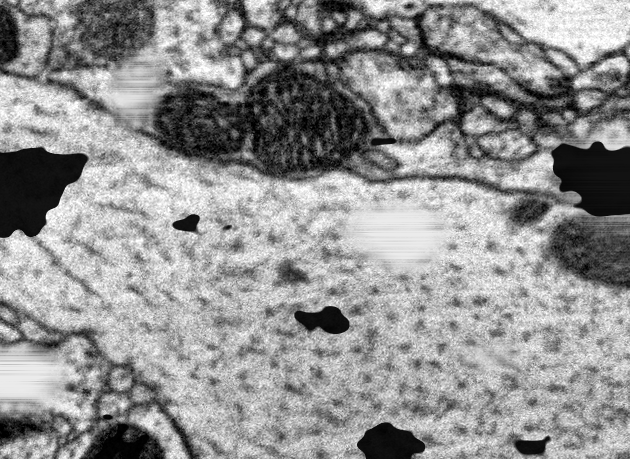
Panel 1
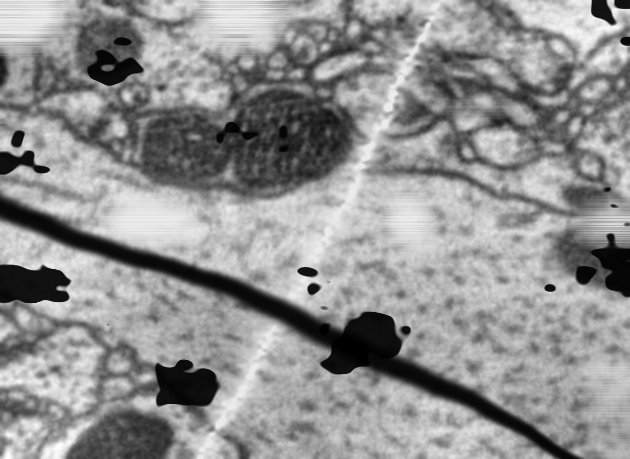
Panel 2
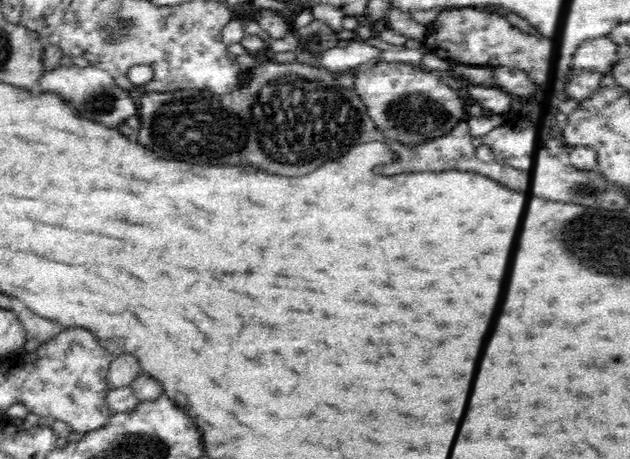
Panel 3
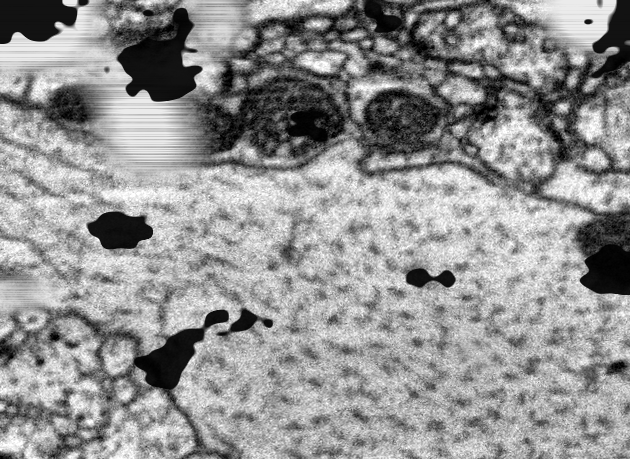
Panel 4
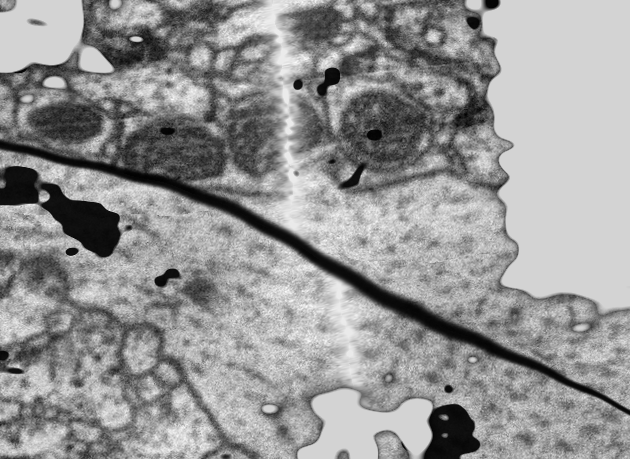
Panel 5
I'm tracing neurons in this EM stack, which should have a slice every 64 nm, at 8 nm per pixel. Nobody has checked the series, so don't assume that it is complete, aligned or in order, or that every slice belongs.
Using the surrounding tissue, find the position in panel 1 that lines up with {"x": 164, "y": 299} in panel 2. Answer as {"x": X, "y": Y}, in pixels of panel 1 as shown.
{"x": 167, "y": 311}

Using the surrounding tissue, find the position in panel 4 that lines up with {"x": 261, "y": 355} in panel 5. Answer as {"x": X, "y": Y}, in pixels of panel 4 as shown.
{"x": 245, "y": 355}

